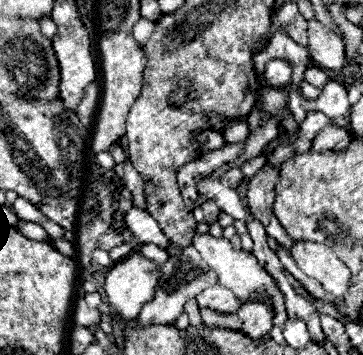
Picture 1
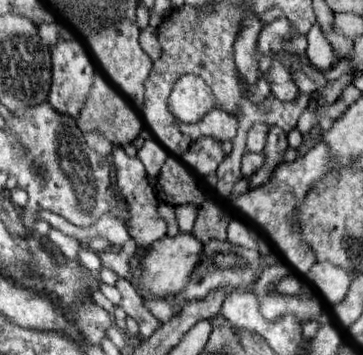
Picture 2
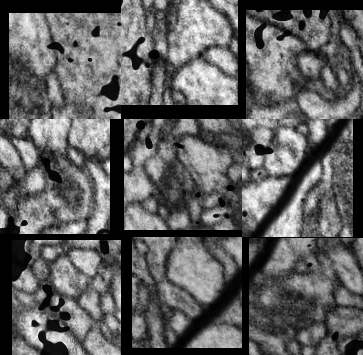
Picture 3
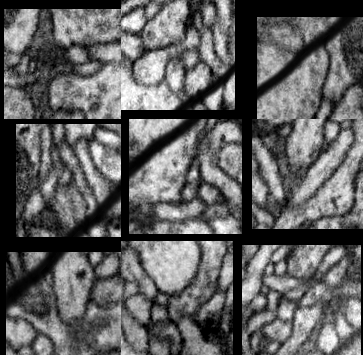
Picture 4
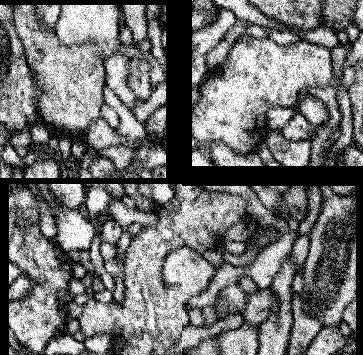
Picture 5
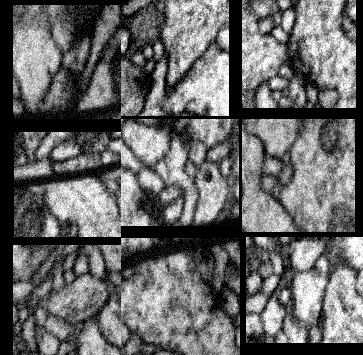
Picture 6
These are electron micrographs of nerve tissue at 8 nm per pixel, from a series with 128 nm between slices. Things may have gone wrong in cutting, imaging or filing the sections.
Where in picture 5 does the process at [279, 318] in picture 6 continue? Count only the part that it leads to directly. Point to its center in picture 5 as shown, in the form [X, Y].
[97, 261]

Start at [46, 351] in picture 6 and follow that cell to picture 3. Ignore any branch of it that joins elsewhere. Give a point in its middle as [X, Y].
[343, 322]

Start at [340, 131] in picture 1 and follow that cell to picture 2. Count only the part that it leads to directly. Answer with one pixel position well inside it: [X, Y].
[270, 208]

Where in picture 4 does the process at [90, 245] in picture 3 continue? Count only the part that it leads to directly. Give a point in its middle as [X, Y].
[268, 168]

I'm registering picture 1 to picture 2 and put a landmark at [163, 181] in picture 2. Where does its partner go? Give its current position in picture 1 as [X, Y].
[135, 191]

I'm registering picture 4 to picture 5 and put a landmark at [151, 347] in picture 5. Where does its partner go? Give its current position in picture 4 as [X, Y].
[203, 337]

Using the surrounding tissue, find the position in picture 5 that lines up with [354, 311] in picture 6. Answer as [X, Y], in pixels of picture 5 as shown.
[18, 219]

